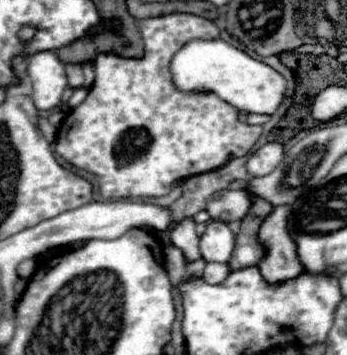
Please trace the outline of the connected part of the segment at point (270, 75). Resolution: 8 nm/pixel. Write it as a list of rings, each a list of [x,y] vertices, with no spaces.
[[[194,39],[186,43],[170,61],[172,81],[184,93],[214,93],[244,113],[272,115],[286,91],[284,77],[266,63],[252,59],[224,39]]]

